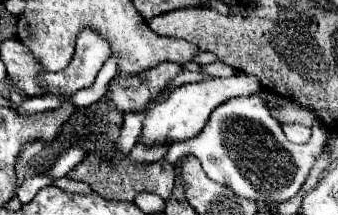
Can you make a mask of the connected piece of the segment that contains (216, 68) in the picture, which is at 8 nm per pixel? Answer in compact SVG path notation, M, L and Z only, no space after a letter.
M219 60L213 62L213 64L203 64L203 66L201 66L201 72L205 72L205 74L213 74L213 76L233 76L233 74L237 74L235 68L227 66L227 64L219 62Z

